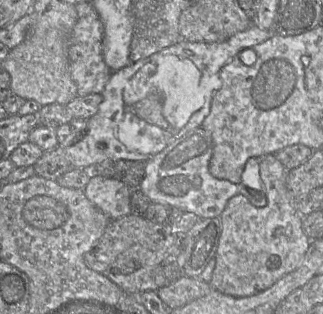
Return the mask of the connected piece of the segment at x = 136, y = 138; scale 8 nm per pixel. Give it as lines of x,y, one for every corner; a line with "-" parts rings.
251,24
246,30
237,32
221,42
180,40
158,53
112,72
101,93
103,100
98,111
87,120
86,135
75,144
64,147
72,169
92,169
95,164
108,159
147,161
171,144
169,138
177,131
179,131
179,137
182,137
188,131
201,127
210,112
214,94
222,86
221,68
242,50
260,44
269,38
269,31

